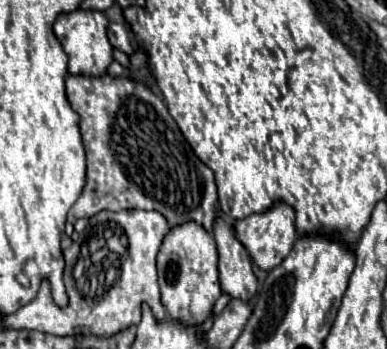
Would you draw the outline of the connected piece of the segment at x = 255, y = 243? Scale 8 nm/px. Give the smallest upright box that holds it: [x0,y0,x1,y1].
[234,202,298,272]

